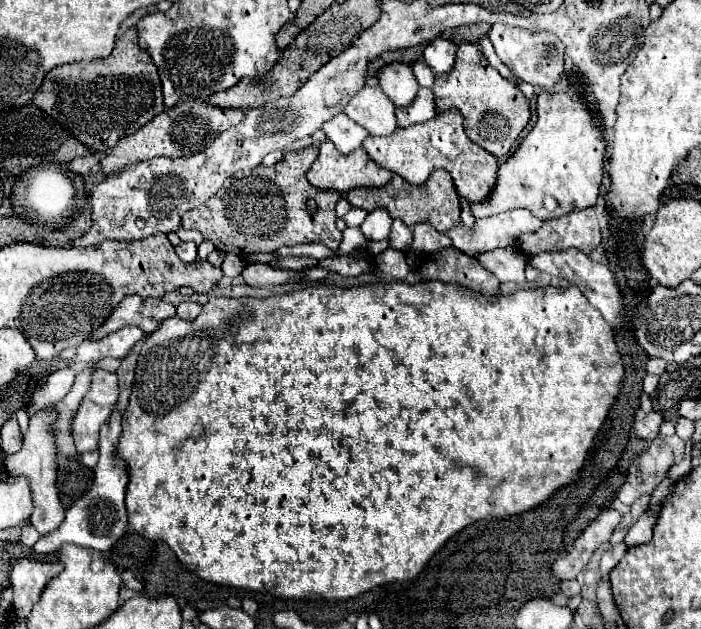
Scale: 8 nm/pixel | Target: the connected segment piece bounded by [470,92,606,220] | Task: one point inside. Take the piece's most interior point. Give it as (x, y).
(559, 167)

